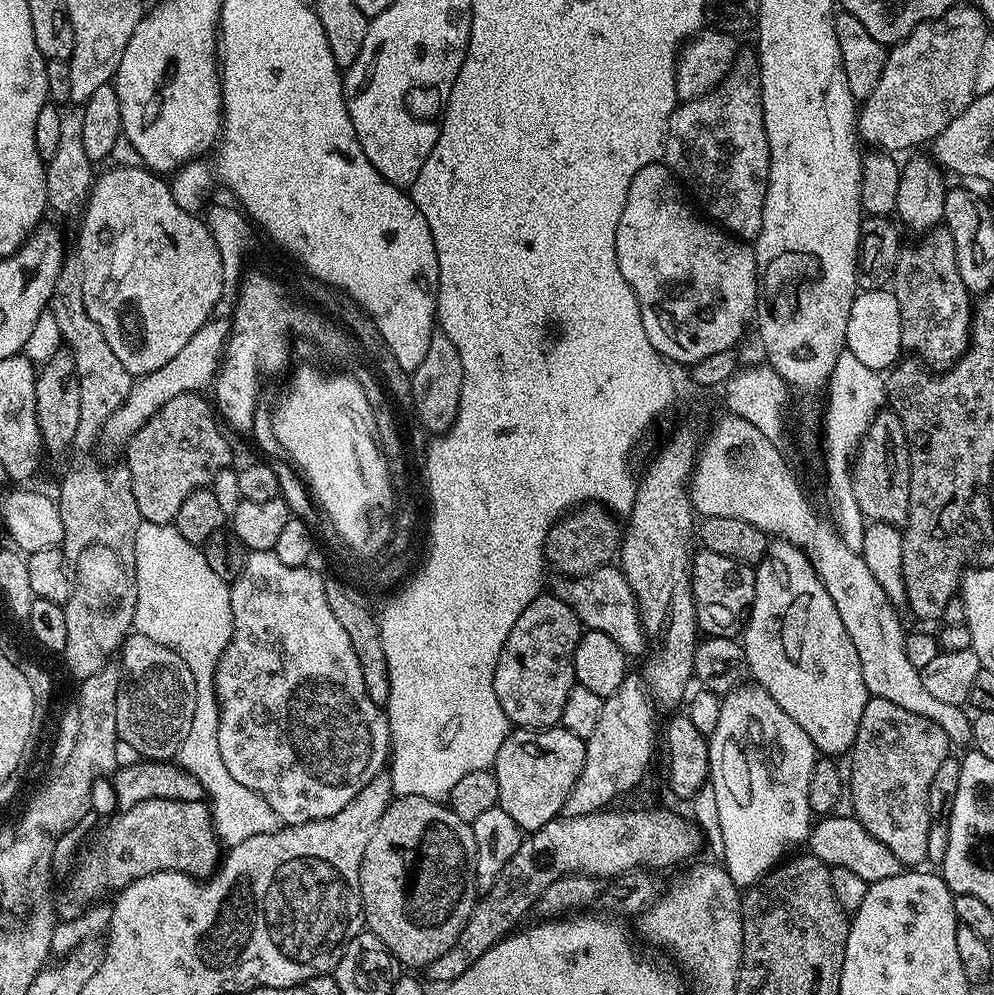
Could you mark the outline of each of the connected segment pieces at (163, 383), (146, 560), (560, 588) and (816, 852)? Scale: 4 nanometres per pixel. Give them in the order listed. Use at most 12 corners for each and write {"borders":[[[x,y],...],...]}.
{"borders":[[[207,320],[166,366],[139,377],[105,422],[127,445],[170,398],[219,373],[229,321]],[[175,523],[132,539],[132,628],[194,674],[179,767],[221,845],[277,832],[270,802],[218,750],[229,581]],[[619,567],[554,588],[585,629],[645,655],[634,590]],[[855,815],[813,823],[806,848],[869,885],[902,871]]]}

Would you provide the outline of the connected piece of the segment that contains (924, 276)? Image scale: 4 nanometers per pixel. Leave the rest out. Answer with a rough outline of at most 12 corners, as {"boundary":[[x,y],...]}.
{"boundary":[[943,226],[901,251],[900,346],[944,370],[968,348],[974,300]]}

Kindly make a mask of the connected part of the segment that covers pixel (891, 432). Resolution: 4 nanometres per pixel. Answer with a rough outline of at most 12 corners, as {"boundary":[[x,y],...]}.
{"boundary":[[877,412],[852,462],[869,521],[903,526],[910,458],[902,422]]}

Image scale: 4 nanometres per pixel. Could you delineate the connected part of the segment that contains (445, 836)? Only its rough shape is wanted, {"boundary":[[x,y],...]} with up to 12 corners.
{"boundary":[[396,796],[360,867],[364,923],[427,969],[478,899],[472,825]]}

